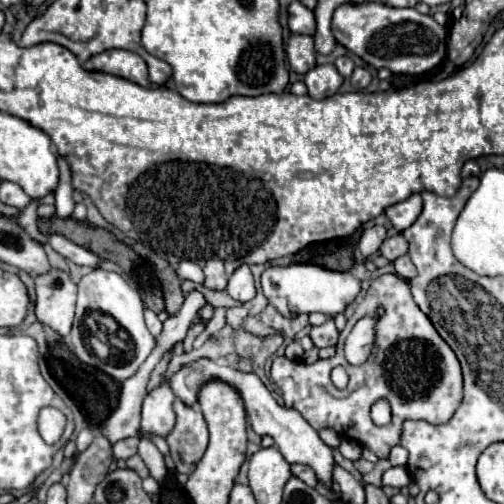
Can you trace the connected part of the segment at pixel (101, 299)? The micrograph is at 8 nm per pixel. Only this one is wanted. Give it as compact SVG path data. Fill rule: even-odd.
M95 269L91 273L87 273L85 277L81 277L79 281L79 295L77 295L77 315L75 315L75 325L73 325L73 331L69 335L69 349L87 365L93 365L93 367L99 367L101 371L105 371L107 375L111 375L113 379L117 381L123 381L127 377L131 377L139 365L147 359L147 355L153 351L155 347L155 337L149 333L145 321L143 321L143 301L141 299L139 290L134 287L127 277L115 273L115 271L105 271L105 269ZM89 311L101 311L105 315L113 315L113 319L131 335L133 339L133 357L127 361L127 363L111 363L111 361L101 361L97 359L97 355L85 351L85 343L81 343L81 319L85 317L85 313Z

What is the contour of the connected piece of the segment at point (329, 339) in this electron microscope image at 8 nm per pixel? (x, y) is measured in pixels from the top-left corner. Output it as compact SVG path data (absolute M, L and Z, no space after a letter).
M331 317L323 325L313 327L309 335L311 335L311 341L315 343L315 347L331 347L337 343L337 327Z

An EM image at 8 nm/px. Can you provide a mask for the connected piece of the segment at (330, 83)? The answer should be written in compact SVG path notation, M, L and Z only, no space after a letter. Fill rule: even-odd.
M331 63L317 65L305 75L305 85L313 99L327 99L339 91L343 77L339 75L337 67Z

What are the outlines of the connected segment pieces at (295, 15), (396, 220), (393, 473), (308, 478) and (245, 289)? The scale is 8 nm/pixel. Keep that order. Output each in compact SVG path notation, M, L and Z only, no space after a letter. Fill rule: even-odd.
M293 1L289 5L289 29L291 29L291 33L313 35L315 33L315 15L313 15L313 11L309 11L303 3Z
M413 193L405 201L399 201L391 207L387 207L385 213L397 231L405 231L419 217L421 209L423 209L423 199L419 193Z
M393 467L389 473L383 475L383 485L393 485L393 487L405 487L411 483L411 475L405 467Z
M291 465L291 471L293 471L295 477L305 481L309 487L317 487L317 475L313 475L313 471L309 471L309 467L305 467L305 465Z
M241 265L227 283L227 293L237 301L251 301L255 297L255 283L249 265Z

